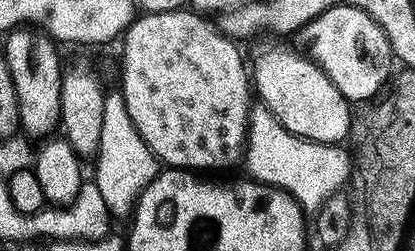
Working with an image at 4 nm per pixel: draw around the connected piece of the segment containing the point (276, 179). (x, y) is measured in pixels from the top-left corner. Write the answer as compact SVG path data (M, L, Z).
M260 104L252 107L249 115L249 137L243 159L254 179L267 186L278 186L293 195L306 212L317 212L332 194L340 191L349 178L349 154L344 145L319 144L295 136L275 120L270 110Z

